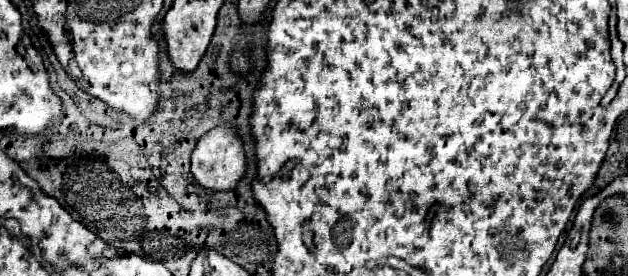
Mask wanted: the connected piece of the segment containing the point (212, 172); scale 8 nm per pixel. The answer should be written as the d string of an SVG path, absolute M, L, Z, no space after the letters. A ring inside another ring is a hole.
M218 125L196 143L196 149L192 153L192 175L202 187L214 191L234 191L238 183L246 177L246 173L248 161L244 141L240 139L238 129L232 129L232 125Z

